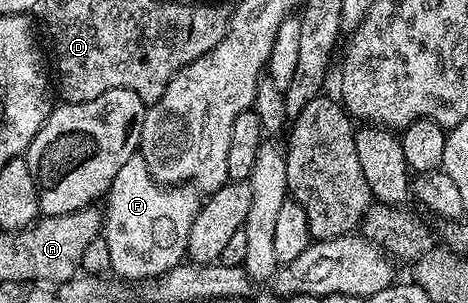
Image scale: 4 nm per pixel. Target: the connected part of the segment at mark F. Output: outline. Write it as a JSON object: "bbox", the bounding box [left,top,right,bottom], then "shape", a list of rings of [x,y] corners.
{"bbox":[102,156,201,284],"shape":[[[139,156],[126,160],[126,164],[122,164],[122,169],[118,171],[118,176],[114,176],[112,187],[106,195],[108,207],[103,207],[102,210],[102,236],[110,248],[111,273],[128,282],[143,284],[148,279],[162,276],[181,265],[188,253],[190,224],[194,224],[194,216],[198,216],[201,201],[201,195],[195,186],[166,186],[155,182]]]}

